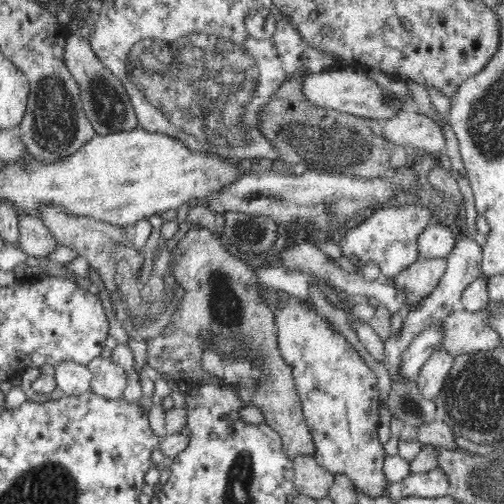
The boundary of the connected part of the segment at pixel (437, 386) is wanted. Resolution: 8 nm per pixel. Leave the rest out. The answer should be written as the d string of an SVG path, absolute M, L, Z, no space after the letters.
M437 349L427 358L416 376L419 390L425 398L436 400L438 392L445 386L446 377L453 364L454 357L444 349Z

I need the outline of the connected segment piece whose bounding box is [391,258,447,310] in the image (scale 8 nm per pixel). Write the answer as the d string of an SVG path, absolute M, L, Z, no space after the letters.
M444 258L417 259L414 264L391 278L395 287L405 294L403 304L407 310L422 304L422 300L438 286L446 268L447 260Z

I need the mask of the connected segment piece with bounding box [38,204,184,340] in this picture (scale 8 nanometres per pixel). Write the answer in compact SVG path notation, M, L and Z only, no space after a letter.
M42 204L40 214L42 222L50 233L56 237L58 244L76 250L84 256L92 268L98 272L104 288L110 294L110 304L118 321L122 323L128 336L134 339L148 339L160 336L164 328L170 324L176 306L184 296L184 287L172 277L172 262L174 253L165 244L160 243L150 270L142 268L143 250L128 248L128 236L124 228L105 223L90 217L72 216L63 212L59 206Z

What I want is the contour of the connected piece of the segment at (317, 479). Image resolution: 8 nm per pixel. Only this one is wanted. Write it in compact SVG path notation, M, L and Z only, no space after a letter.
M299 455L294 458L294 486L297 493L306 494L315 499L329 496L333 483L333 474L320 467L314 458Z

